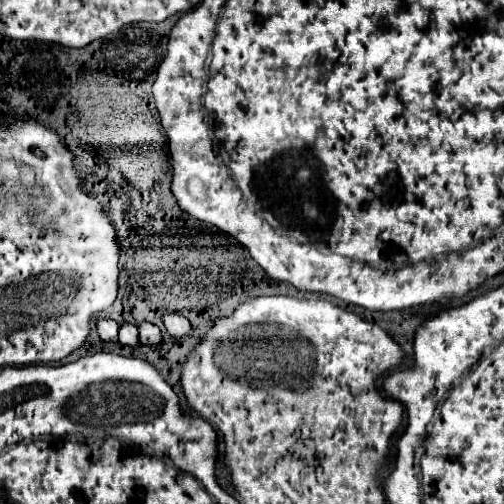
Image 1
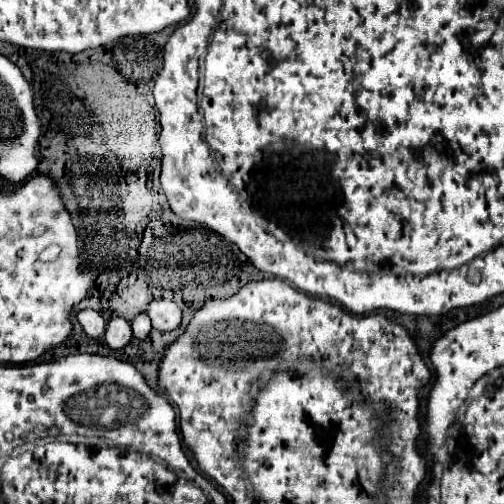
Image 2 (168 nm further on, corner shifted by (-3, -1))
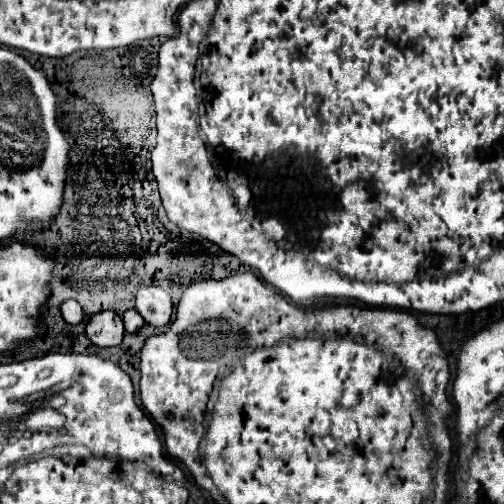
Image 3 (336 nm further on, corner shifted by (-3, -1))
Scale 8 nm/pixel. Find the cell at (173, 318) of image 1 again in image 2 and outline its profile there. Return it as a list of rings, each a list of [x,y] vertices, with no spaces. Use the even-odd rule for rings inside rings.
[[[156,300],[148,306],[148,316],[152,320],[152,326],[160,332],[176,330],[182,322],[182,312],[172,300]]]

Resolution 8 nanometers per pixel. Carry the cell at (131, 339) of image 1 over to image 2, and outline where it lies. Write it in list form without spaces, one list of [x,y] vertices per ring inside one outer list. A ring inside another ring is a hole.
[[[114,316],[110,322],[108,322],[108,328],[106,328],[106,334],[104,334],[104,340],[110,348],[114,350],[120,350],[124,346],[130,344],[132,340],[132,328],[130,328],[130,322],[126,322],[124,318],[118,318]]]

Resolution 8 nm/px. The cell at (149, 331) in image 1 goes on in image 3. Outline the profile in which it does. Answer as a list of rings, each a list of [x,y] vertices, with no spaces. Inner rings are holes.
[[[134,308],[126,310],[126,312],[122,314],[122,320],[124,320],[126,332],[136,332],[136,330],[140,330],[140,328],[144,326],[144,318],[142,318]]]

